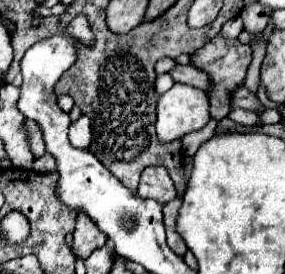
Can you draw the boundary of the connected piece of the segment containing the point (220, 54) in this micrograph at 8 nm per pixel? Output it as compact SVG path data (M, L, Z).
M217 35L217 37L209 39L205 47L197 49L191 55L191 65L197 67L199 71L207 73L207 77L209 77L209 83L211 83L211 89L209 89L211 109L209 109L209 113L217 121L221 121L229 115L229 111L231 111L231 103L229 103L231 93L245 83L245 75L247 75L247 69L251 65L251 47L249 45L243 45L243 43L237 41L237 47L221 47L225 43L227 43L227 39L223 35Z

